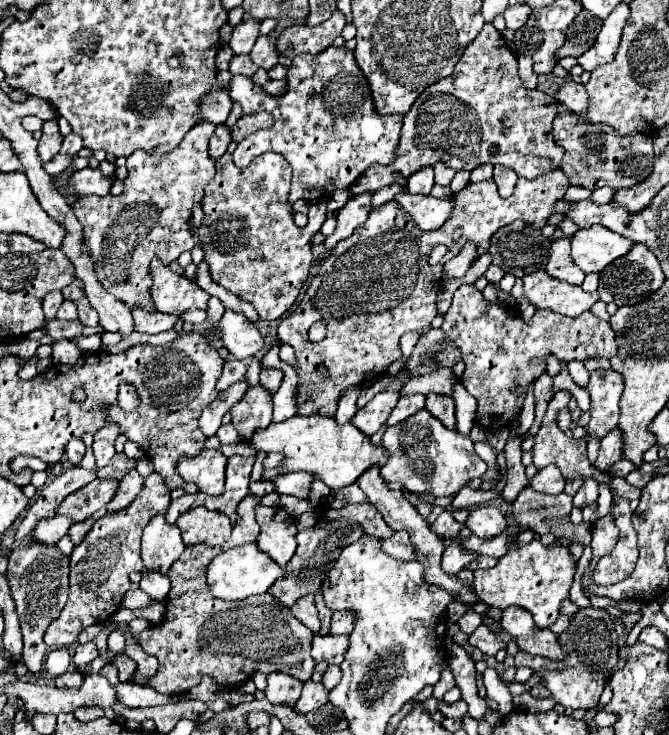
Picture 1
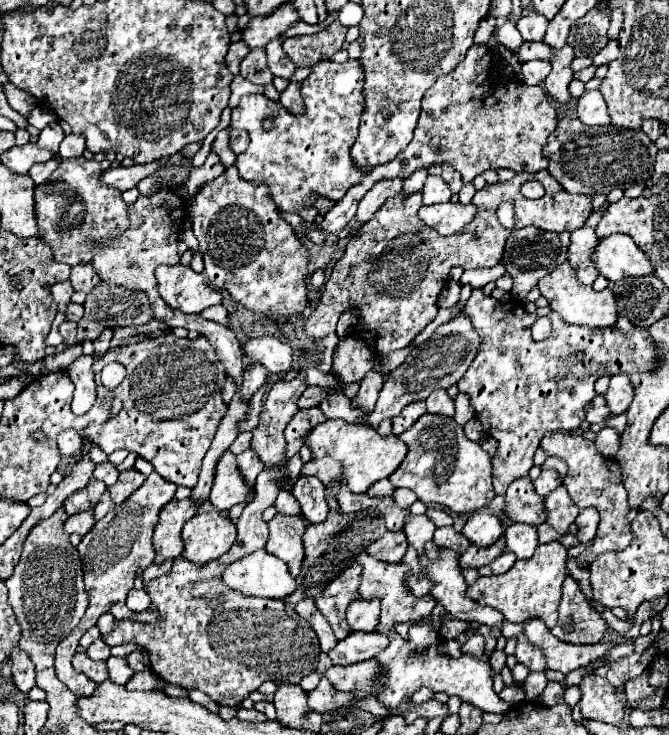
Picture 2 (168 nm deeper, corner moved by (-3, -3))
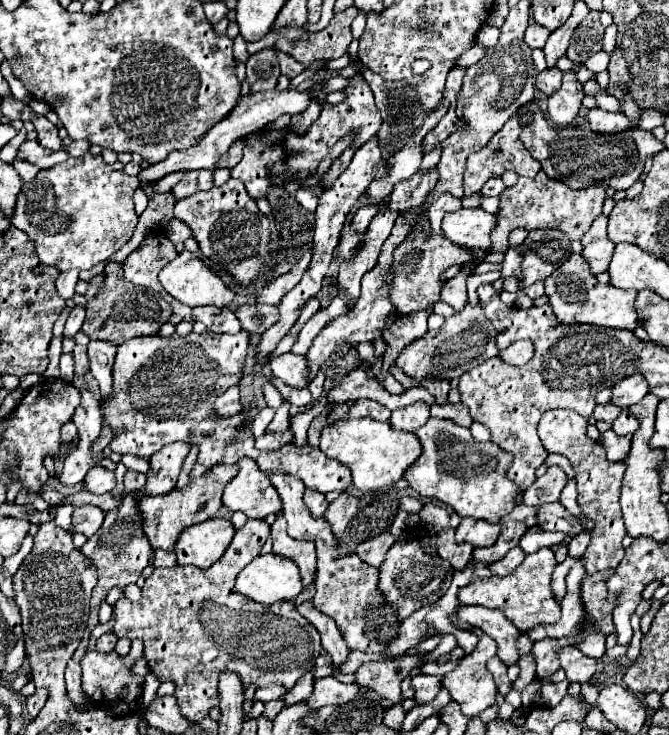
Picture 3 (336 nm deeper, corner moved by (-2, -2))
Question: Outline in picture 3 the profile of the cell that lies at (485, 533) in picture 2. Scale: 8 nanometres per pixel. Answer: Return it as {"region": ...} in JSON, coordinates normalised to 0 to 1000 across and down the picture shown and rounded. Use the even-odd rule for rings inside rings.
{"region":[[[698,702],[689,707],[689,713],[683,718],[683,735],[689,740],[701,737],[710,746],[713,743],[734,743],[734,740],[740,740],[746,724],[749,724],[746,713],[731,713],[731,710],[722,710],[716,705]]]}

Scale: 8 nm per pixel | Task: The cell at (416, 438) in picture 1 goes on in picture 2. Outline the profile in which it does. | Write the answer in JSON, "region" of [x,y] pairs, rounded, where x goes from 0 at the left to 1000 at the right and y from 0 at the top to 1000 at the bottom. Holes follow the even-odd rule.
{"region":[[[637,562],[610,586],[595,592],[595,597],[610,605],[610,616],[583,646],[586,660],[616,665],[631,684],[658,684],[679,698],[717,693],[738,676],[732,619],[717,603],[697,595],[676,567]]]}

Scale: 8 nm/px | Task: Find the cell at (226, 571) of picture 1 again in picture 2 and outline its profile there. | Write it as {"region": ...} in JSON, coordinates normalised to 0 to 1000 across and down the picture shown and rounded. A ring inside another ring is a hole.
{"region":[[[395,747],[344,766],[332,782],[332,790],[344,801],[371,812],[425,815],[442,804],[442,790],[436,788],[428,766]]]}

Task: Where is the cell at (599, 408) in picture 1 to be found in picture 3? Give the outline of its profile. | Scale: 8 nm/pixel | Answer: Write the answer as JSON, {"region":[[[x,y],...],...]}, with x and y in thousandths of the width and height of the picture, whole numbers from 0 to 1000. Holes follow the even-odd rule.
{"region":[[[958,509],[937,512],[916,525],[916,550],[925,555],[940,555],[952,550],[967,533],[970,533],[967,517]]]}

